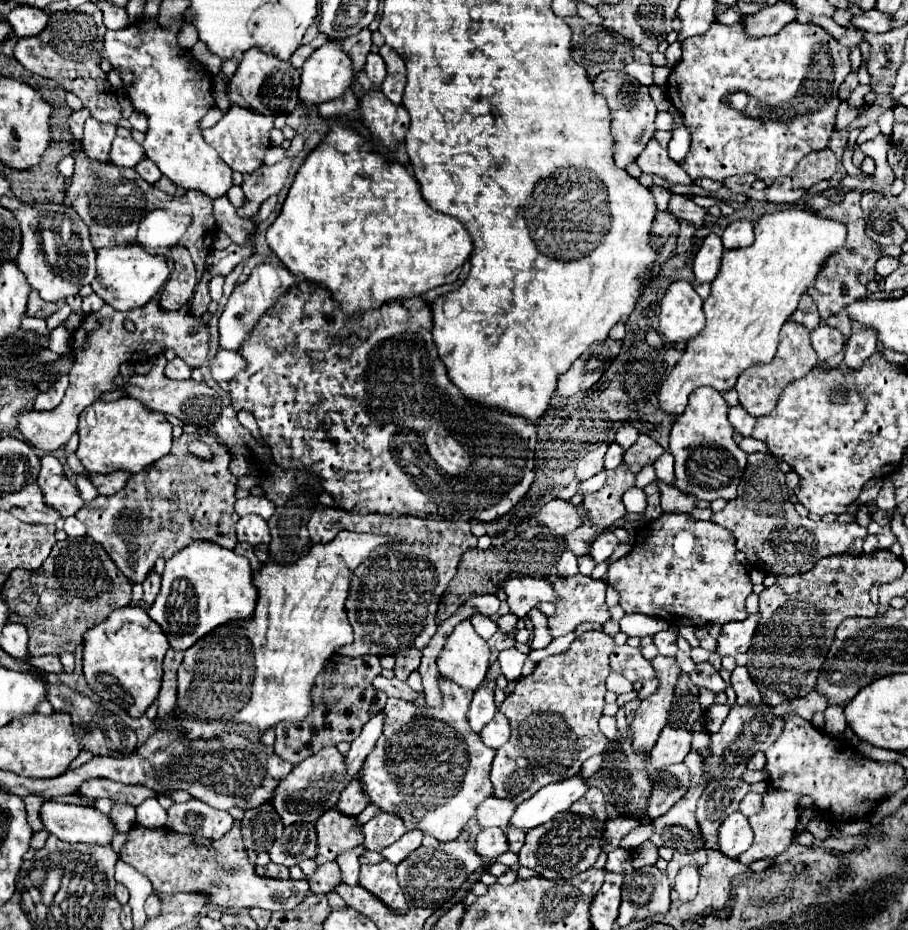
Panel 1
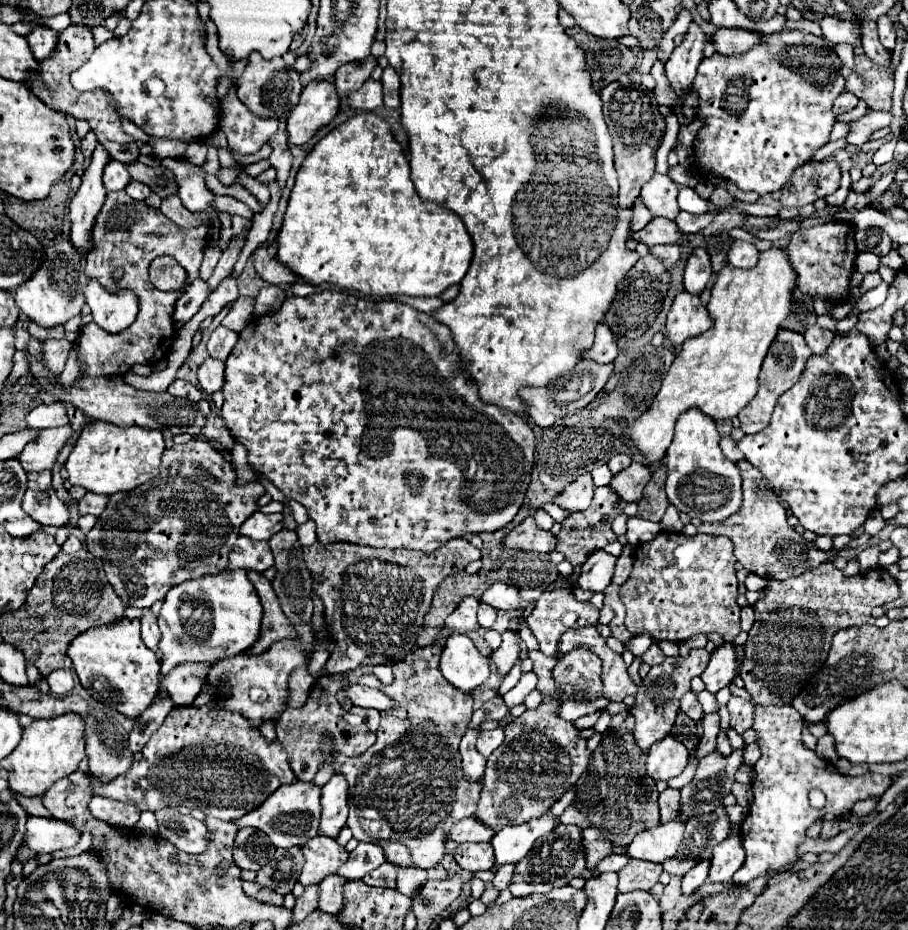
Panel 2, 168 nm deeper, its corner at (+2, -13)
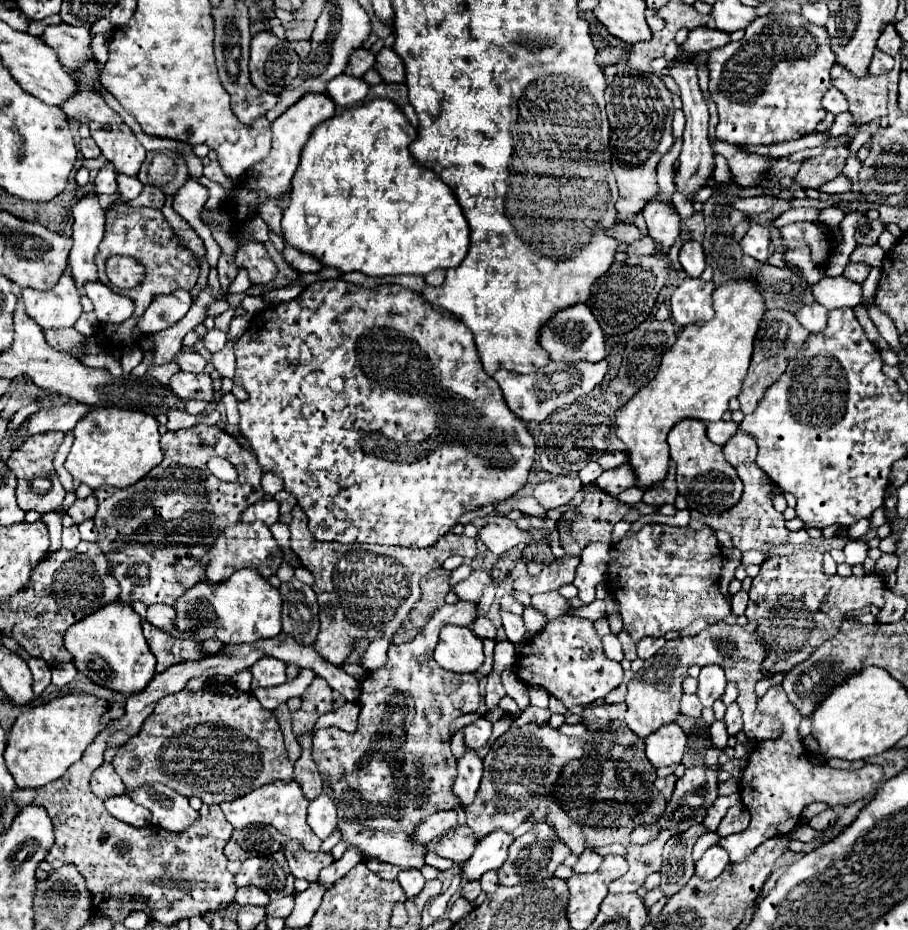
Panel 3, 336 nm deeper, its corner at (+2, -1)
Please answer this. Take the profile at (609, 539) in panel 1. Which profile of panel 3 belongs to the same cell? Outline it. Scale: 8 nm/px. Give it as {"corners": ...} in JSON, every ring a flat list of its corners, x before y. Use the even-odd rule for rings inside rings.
{"corners":[[596,541,584,547,580,555,580,565,576,569,576,579,574,579,574,585,580,591,578,597,584,601,584,605,594,601,596,585,608,579,608,557,610,557,608,543]]}

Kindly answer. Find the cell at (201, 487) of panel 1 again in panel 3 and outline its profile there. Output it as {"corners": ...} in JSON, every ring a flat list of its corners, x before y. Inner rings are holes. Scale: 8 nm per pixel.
{"corners":[[194,425,190,429,174,433,168,431,160,437,160,445,164,451,164,459,144,479,130,485,128,489,102,485,94,491,98,499,98,511,94,515,94,523,98,529,96,545,108,557,110,573,120,583,120,601,124,603,142,601,146,605,174,605,180,593,184,593,196,581,202,581,208,567,208,551,212,547,212,541,218,539,218,533,240,521,240,515,264,497,260,485,262,469,260,465,256,465,256,457,252,457,250,451,242,449,234,441,234,437,230,437,218,425],[212,457,226,457,238,469,238,479,234,483,224,483,216,479,206,467]]}

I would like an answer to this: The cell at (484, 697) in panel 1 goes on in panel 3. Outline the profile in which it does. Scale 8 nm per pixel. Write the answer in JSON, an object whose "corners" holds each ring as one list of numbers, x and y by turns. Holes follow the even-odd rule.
{"corners":[[466,747,464,755,458,761,458,777,454,781,452,791,462,799,462,807,472,803,472,797,478,791,482,779,482,759,476,749]]}

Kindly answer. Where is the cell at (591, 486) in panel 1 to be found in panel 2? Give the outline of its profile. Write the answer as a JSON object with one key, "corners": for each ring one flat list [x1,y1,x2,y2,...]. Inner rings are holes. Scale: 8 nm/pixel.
{"corners":[[553,503,542,504,539,509,543,509,544,511,546,511,556,522,564,521,564,519,569,514]]}

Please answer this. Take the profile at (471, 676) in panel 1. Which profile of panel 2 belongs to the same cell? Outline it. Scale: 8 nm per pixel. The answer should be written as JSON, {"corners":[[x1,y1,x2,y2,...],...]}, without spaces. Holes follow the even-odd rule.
{"corners":[[454,633,448,637,440,659,444,679,460,691,472,691,490,677,488,657,480,655,468,635]]}

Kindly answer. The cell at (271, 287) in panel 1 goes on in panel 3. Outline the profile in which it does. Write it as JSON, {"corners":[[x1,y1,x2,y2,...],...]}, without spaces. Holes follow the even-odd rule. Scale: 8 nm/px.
{"corners":[[212,329,208,331,208,335,204,337,204,345,210,353,218,353,224,345,226,345,226,333,220,329]]}

